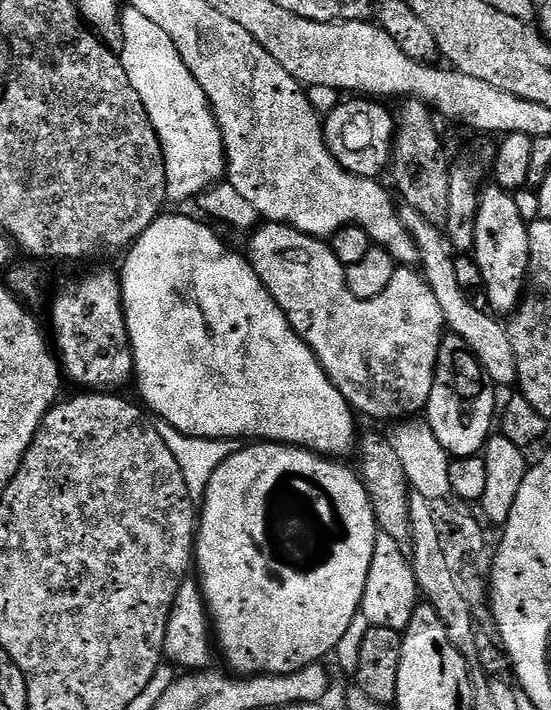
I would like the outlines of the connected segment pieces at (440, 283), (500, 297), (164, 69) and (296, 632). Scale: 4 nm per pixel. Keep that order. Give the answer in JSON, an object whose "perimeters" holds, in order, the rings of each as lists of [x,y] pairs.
{"perimeters":[[[[401,207],[399,214],[400,221],[406,226],[406,230],[412,235],[413,242],[416,243],[419,271],[430,286],[430,290],[434,290],[434,298],[438,298],[438,306],[442,306],[447,331],[464,340],[493,385],[515,385],[518,368],[513,347],[510,346],[508,331],[503,323],[499,324],[496,321],[499,319],[495,315],[489,314],[483,307],[475,308],[468,301],[471,300],[469,293],[458,286],[458,278],[454,275],[456,259],[447,236],[439,227],[429,224],[428,220],[422,218],[413,208]]],[[[495,186],[487,188],[481,191],[476,210],[474,259],[482,270],[482,292],[488,295],[487,307],[496,314],[511,314],[517,311],[520,298],[524,295],[528,274],[528,224],[518,214],[512,194]]],[[[125,7],[120,17],[124,42],[118,55],[126,70],[126,78],[130,78],[130,86],[134,86],[148,120],[160,139],[168,200],[192,200],[199,196],[198,206],[206,215],[220,222],[228,222],[230,227],[244,233],[253,231],[260,217],[254,206],[232,184],[221,182],[206,191],[211,184],[225,179],[224,144],[208,99],[194,74],[186,70],[186,62],[182,62],[174,42],[170,42],[170,34],[166,34],[162,26],[154,26],[146,14],[138,14],[138,10],[133,8]]],[[[252,442],[247,446],[249,448],[241,447],[230,458],[226,458],[226,462],[222,462],[222,466],[214,470],[206,486],[196,526],[194,572],[197,572],[195,575],[198,577],[200,595],[203,596],[204,606],[208,609],[210,628],[214,633],[218,652],[224,655],[225,662],[229,664],[227,667],[241,677],[285,676],[311,664],[321,663],[325,659],[323,656],[328,656],[340,648],[350,622],[354,622],[360,612],[360,603],[366,590],[366,578],[370,574],[370,558],[374,558],[374,542],[378,529],[364,483],[344,462],[321,456],[318,452],[309,452],[306,448],[297,448],[294,444]]]]}

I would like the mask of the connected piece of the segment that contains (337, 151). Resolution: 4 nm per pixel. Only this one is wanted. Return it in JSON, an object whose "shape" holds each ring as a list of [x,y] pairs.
{"shape":[[[348,98],[337,103],[323,117],[324,144],[346,172],[375,180],[380,171],[389,167],[392,158],[392,141],[396,138],[396,122],[393,113],[383,108],[383,103],[372,98]]]}

